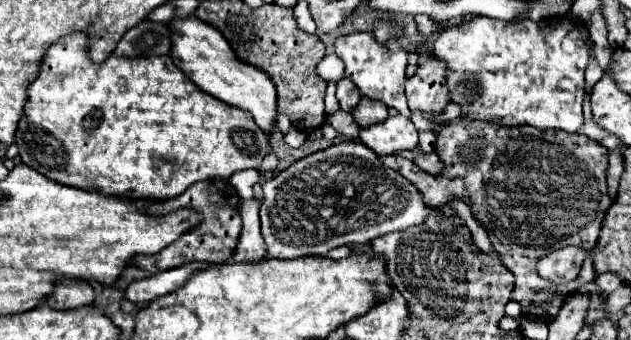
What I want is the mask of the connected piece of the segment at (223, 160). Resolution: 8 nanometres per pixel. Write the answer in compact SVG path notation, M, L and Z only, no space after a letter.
M84 33L66 35L66 37L58 39L54 45L50 45L50 49L42 55L38 77L34 79L34 83L30 83L26 95L28 95L28 99L24 103L24 115L22 115L22 119L18 123L18 131L16 131L16 145L20 149L18 155L22 157L22 161L28 167L36 169L38 173L46 175L48 179L54 179L62 185L70 185L70 187L84 189L84 191L96 191L102 195L114 195L114 197L126 197L126 199L166 201L166 199L178 197L180 193L186 191L186 187L190 187L196 181L204 181L204 179L212 179L212 177L228 179L236 171L258 169L262 159L270 151L270 143L268 143L266 133L254 123L250 113L238 111L236 107L230 107L230 105L214 99L212 95L198 91L198 87L194 87L194 83L190 83L190 79L186 79L186 75L182 75L182 71L178 71L178 67L174 67L170 55L142 57L142 59L108 57L104 63L96 65L88 57L88 37Z

